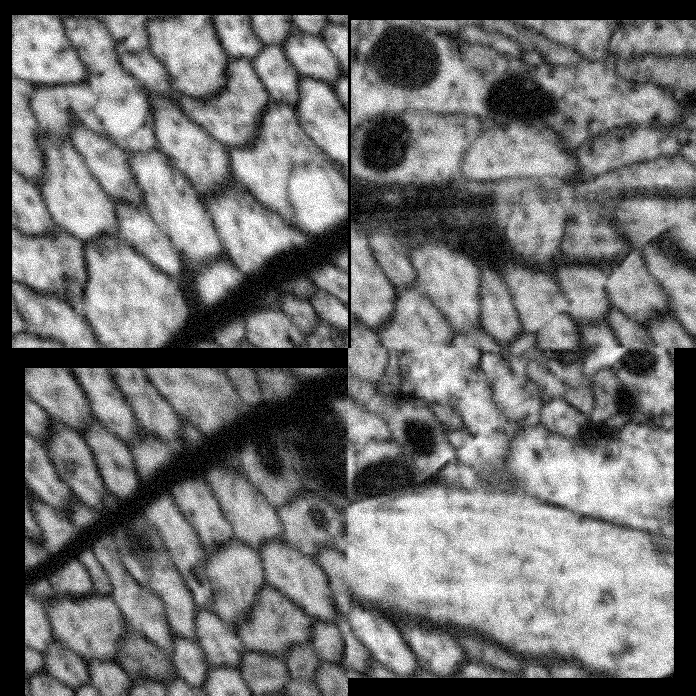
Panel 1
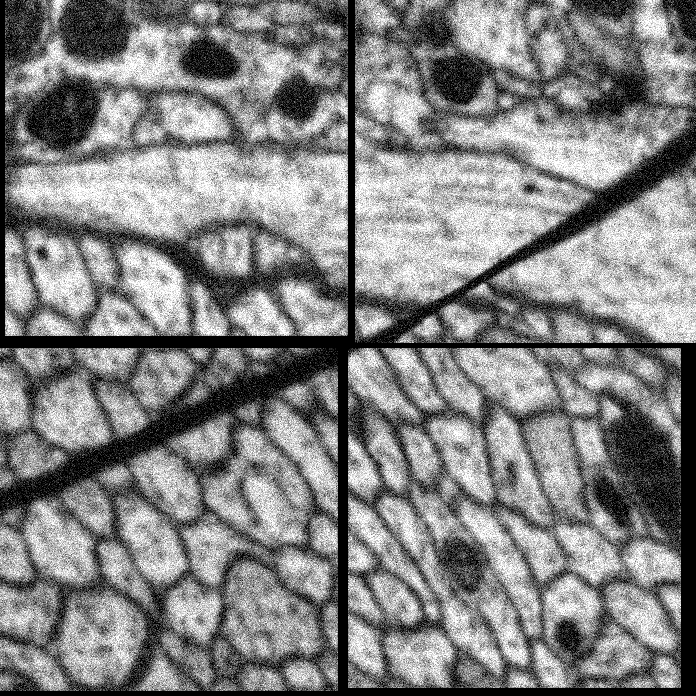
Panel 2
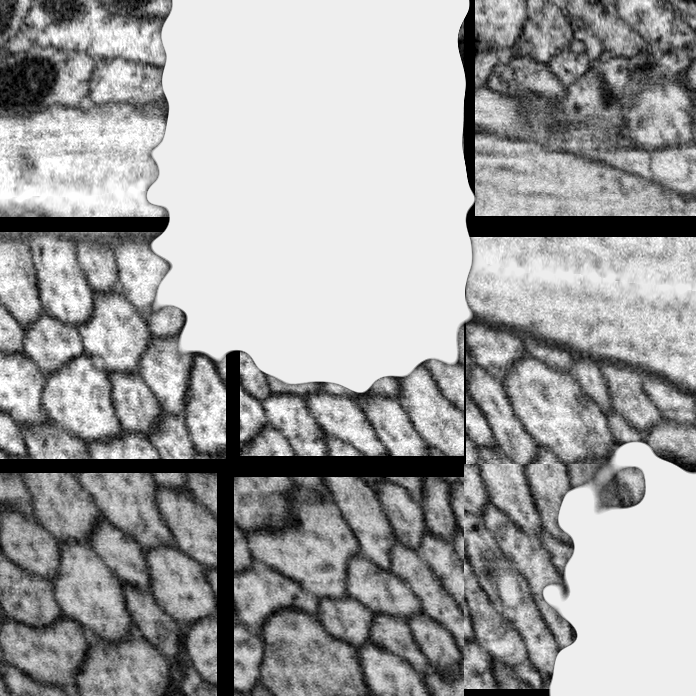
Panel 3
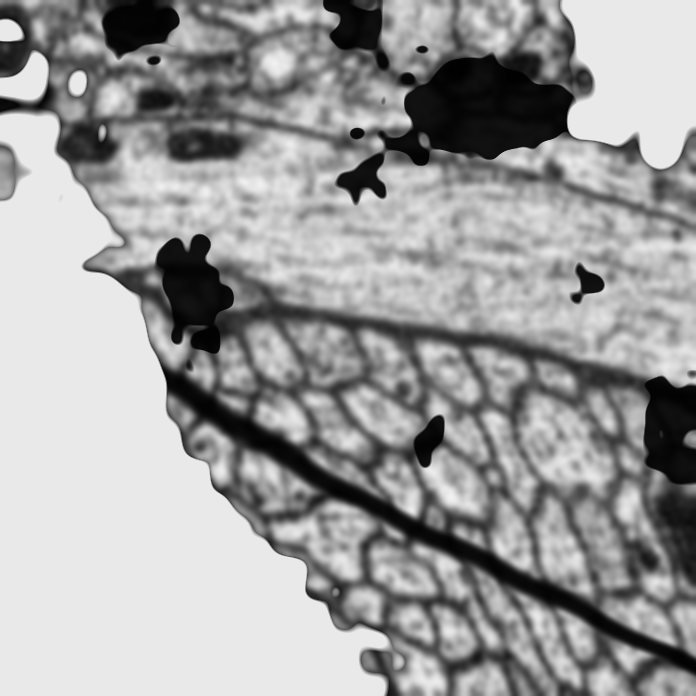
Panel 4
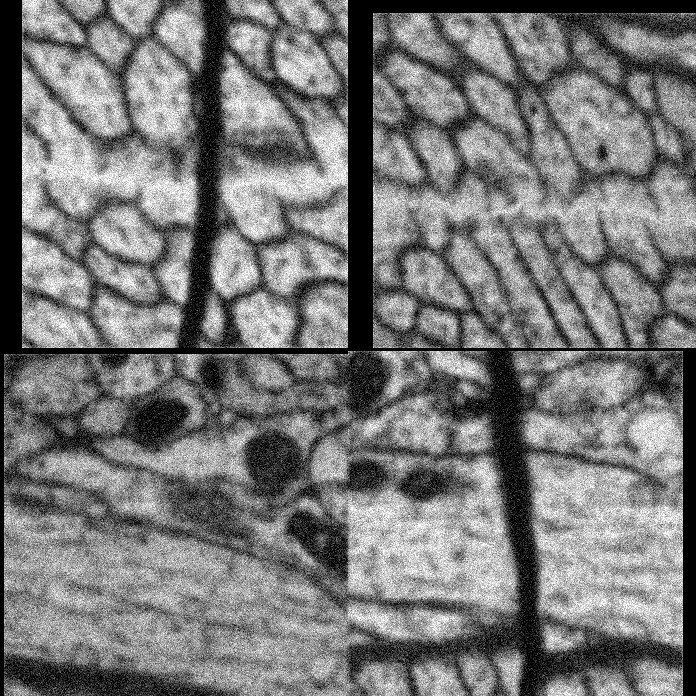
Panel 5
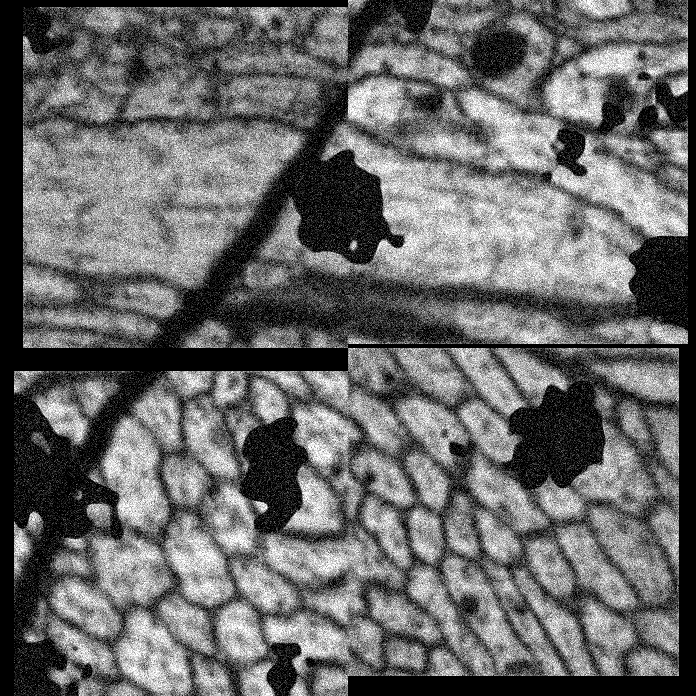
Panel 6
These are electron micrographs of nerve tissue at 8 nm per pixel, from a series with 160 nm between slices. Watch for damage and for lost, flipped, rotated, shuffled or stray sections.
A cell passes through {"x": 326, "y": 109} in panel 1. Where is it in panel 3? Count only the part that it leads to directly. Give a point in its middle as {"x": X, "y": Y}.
{"x": 359, "y": 504}

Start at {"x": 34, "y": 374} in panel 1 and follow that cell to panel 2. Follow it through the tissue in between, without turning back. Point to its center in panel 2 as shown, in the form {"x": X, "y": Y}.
{"x": 357, "y": 360}

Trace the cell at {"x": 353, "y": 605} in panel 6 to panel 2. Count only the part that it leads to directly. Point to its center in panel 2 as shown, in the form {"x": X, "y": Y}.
{"x": 286, "y": 501}

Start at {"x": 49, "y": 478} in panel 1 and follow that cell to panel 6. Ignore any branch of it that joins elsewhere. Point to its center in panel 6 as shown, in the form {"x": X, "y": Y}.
{"x": 425, "y": 528}

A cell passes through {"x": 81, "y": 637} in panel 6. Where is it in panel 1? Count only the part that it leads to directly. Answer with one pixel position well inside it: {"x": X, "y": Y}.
{"x": 20, "y": 201}

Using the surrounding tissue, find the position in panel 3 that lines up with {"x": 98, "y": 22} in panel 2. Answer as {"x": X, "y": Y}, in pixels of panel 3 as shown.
{"x": 63, "y": 0}

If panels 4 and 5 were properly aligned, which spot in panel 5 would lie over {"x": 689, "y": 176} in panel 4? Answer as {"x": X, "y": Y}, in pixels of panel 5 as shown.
{"x": 330, "y": 522}

